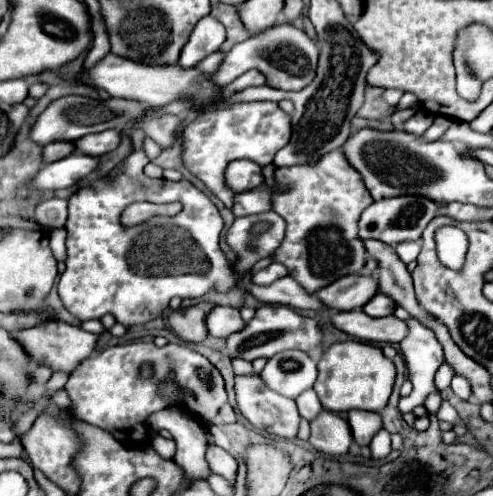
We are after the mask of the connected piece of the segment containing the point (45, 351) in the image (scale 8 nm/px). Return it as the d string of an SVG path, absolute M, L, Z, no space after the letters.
M45 319L37 327L17 333L17 339L21 341L23 347L27 347L27 353L31 353L31 357L35 357L35 363L49 365L53 371L71 373L71 369L75 369L79 365L79 361L87 359L93 353L99 335L87 333L81 327L73 327L73 325L65 323L65 321Z

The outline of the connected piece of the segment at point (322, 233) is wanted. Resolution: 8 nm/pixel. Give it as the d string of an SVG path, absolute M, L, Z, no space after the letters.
M331 151L313 165L275 169L275 179L289 189L285 193L271 191L273 211L287 223L285 239L273 253L273 259L283 263L291 277L309 293L327 287L347 273L359 273L365 265L367 251L357 237L357 221L373 203L373 197L367 193L359 173L347 165L343 151Z

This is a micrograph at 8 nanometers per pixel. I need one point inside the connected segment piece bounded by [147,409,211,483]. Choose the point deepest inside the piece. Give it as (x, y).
(191, 442)

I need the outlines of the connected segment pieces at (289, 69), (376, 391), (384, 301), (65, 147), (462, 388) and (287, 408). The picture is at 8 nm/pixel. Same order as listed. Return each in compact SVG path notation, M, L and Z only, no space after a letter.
M283 23L283 25L269 27L269 29L261 31L259 35L251 35L243 43L237 43L227 53L221 69L213 77L215 77L215 81L219 81L219 85L229 85L245 71L257 69L267 77L269 87L283 89L283 91L299 91L313 81L317 57L319 57L319 47L315 45L315 41L309 39L303 29Z
M345 341L331 345L317 363L319 377L315 381L315 393L325 409L331 411L351 411L365 409L377 411L387 405L393 383L395 383L395 365L391 359L383 355L379 347L361 343L361 341Z
M377 293L365 307L363 307L363 311L369 315L369 317L387 317L387 315L391 315L393 311L395 311L395 301L389 297L389 295L385 295L385 293Z
M51 143L43 149L43 159L45 159L45 163L51 163L51 161L57 161L57 159L71 155L73 151L75 151L73 143Z
M453 375L453 379L451 379L451 389L453 389L453 393L455 393L457 397L461 397L461 399L465 399L465 401L469 401L469 399L473 397L471 385L469 385L469 381L467 381L463 375Z
M237 375L235 377L235 395L237 395L239 411L249 419L249 423L253 427L269 431L269 433L283 437L283 439L295 439L297 437L297 427L299 427L301 417L299 417L295 401L271 391L259 375Z

